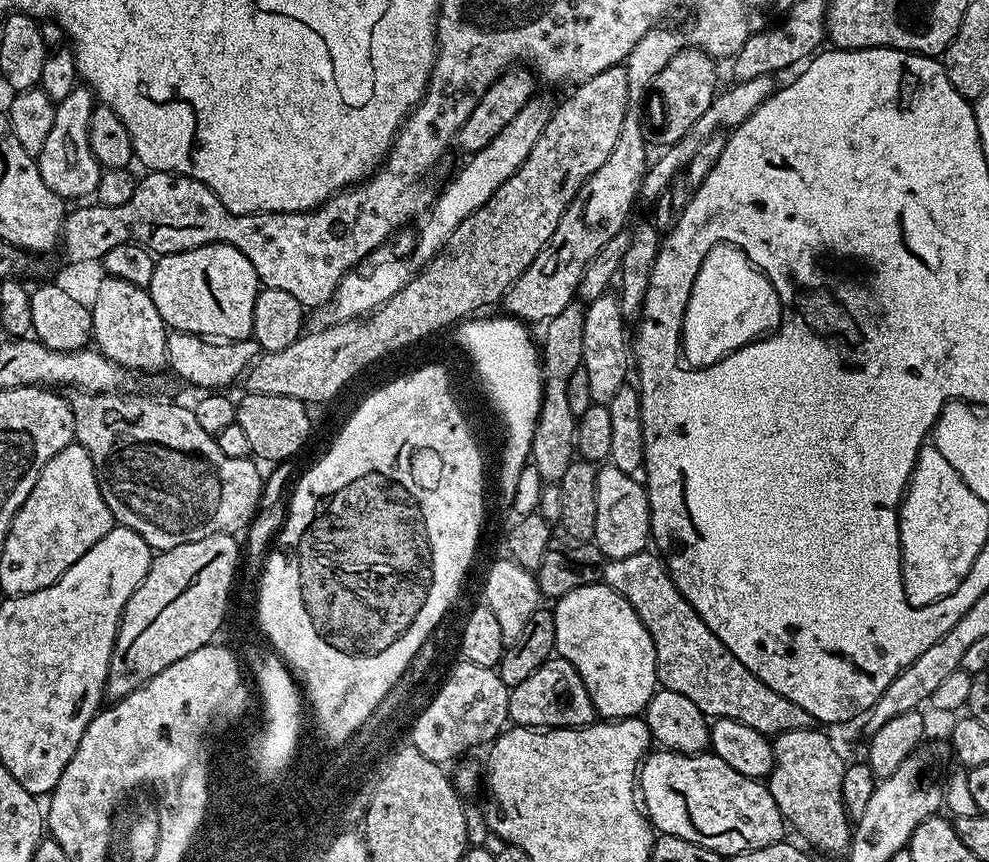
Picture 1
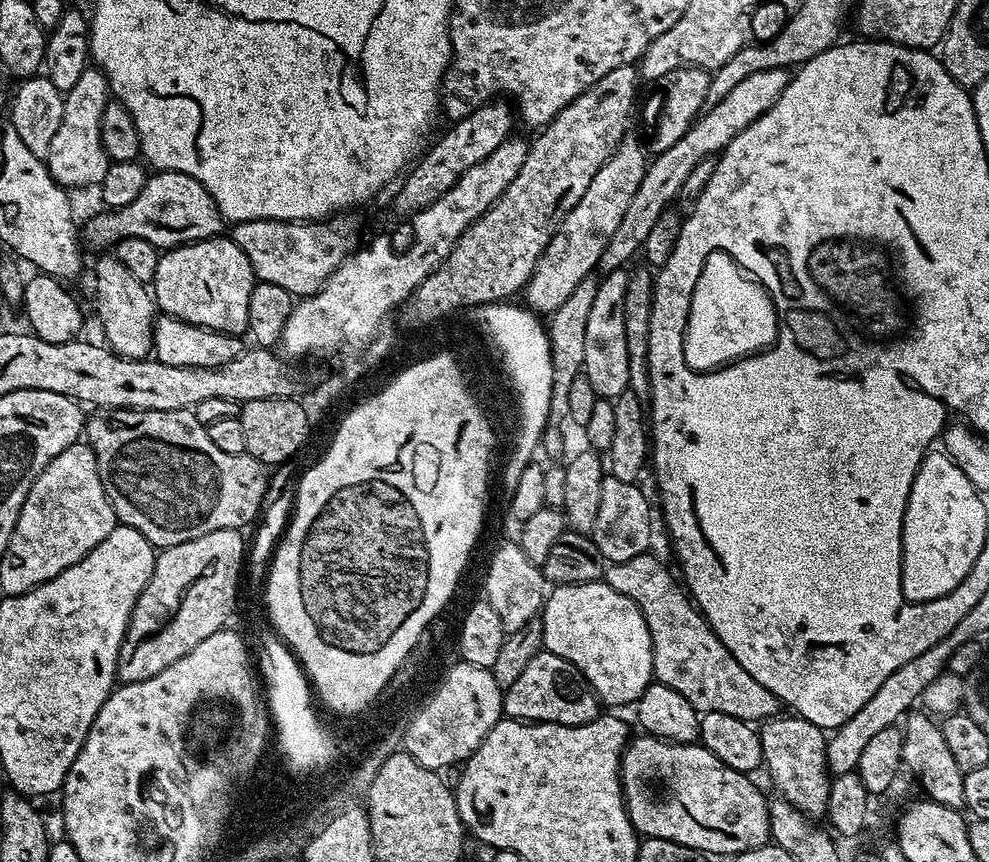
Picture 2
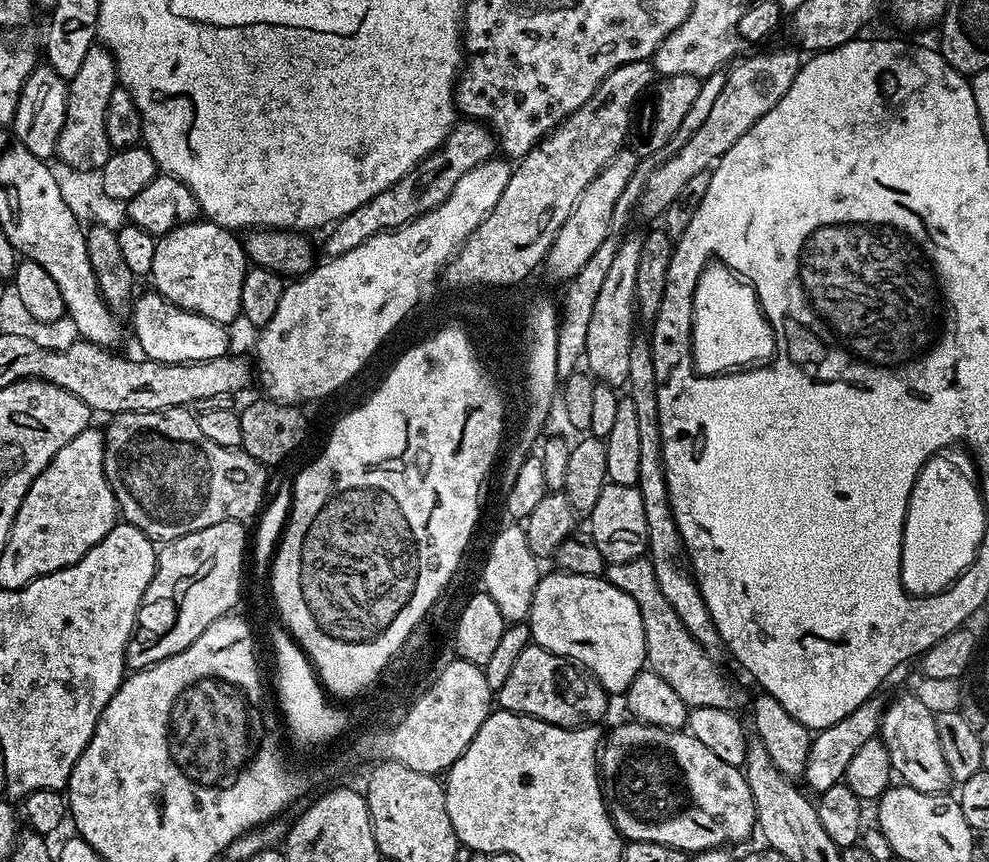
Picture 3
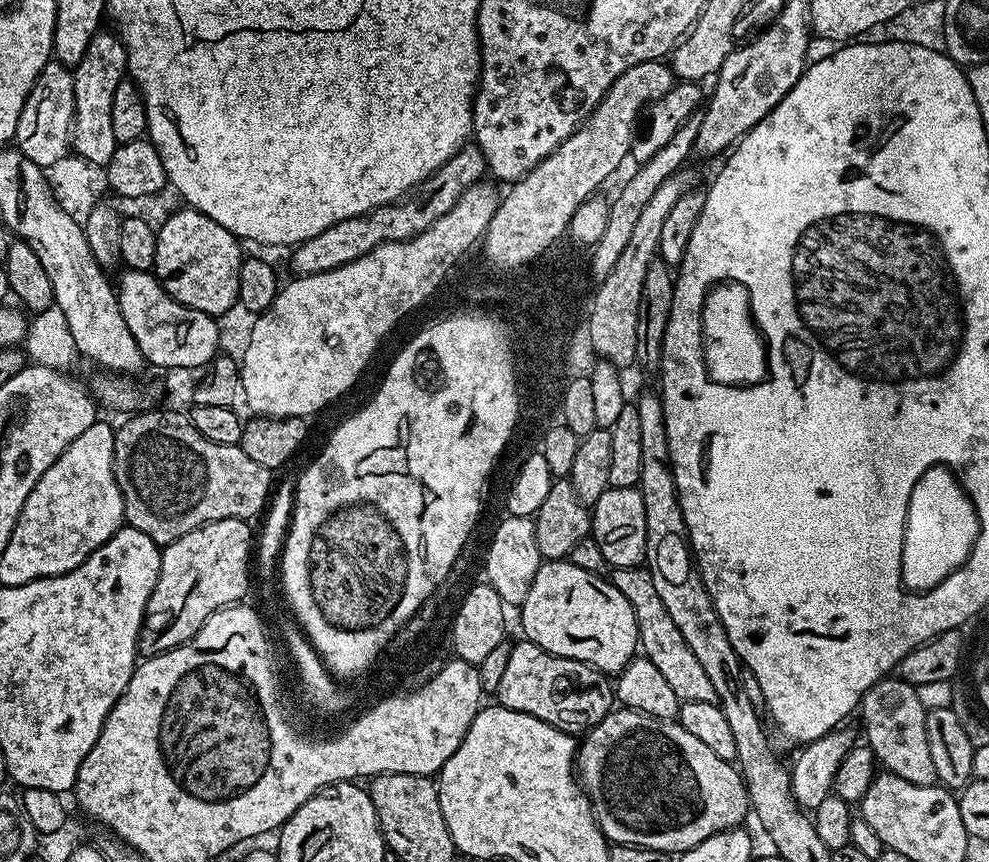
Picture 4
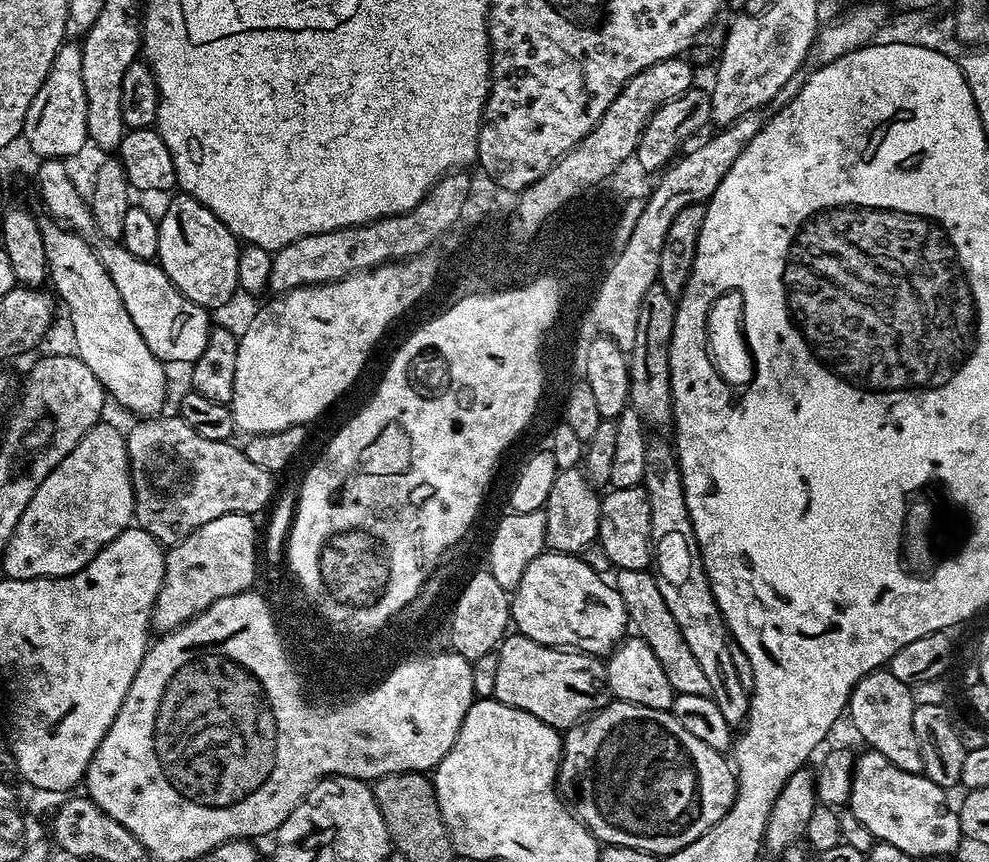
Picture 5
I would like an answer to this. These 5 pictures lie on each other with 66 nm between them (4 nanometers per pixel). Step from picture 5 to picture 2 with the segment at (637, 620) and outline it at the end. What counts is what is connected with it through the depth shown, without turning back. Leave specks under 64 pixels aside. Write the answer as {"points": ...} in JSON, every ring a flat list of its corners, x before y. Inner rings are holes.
{"points":[[651,551,641,556,626,558,626,562,608,564,604,569,603,583,609,584,618,594,626,594,646,618,652,643,652,675,670,690,678,690,697,712,721,712,751,724,761,723,776,716,780,703,770,690,747,674,746,670,722,646,712,633,712,627,692,603,687,591,671,577,667,566,652,556]]}

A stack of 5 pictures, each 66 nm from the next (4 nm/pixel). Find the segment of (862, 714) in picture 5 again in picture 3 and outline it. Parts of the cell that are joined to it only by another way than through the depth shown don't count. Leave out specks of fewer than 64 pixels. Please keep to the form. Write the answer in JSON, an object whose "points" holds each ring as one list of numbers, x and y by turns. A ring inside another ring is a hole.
{"points":[[915,694,900,696,897,700,887,701,884,715,880,718,878,739,884,746,884,753,890,758,893,773,900,776,907,787,922,790,922,794,947,793,948,784,953,783,950,766,946,766,946,757,942,754,942,745,938,742,936,716,926,710,923,702,918,702]]}

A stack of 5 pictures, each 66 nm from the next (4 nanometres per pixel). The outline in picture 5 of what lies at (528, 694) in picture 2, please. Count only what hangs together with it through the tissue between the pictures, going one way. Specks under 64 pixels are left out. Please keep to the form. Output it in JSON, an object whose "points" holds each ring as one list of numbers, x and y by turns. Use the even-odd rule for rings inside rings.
{"points":[[509,634,500,641,496,652,498,674,494,697,506,706,526,710,554,729,567,730,581,723,598,708,609,703,608,669,605,661,586,652,551,648,519,634]]}

